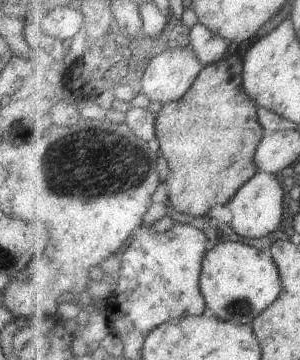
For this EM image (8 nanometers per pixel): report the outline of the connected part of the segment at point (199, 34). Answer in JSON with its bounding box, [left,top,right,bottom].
[192,22,231,65]

